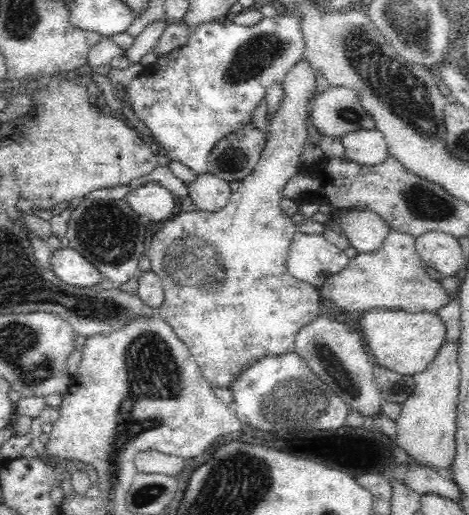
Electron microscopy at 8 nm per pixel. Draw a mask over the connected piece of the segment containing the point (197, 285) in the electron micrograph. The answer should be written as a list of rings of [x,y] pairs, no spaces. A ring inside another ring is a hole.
[[[303,59],[298,62],[294,68],[290,68],[285,74],[282,85],[282,98],[280,100],[277,110],[272,114],[274,120],[268,122],[268,140],[266,140],[262,153],[258,160],[258,166],[252,169],[252,172],[240,181],[240,186],[237,191],[232,192],[229,202],[226,207],[219,211],[203,211],[196,209],[191,212],[180,212],[168,219],[168,222],[163,224],[163,227],[156,232],[151,239],[150,250],[147,256],[151,261],[151,269],[159,276],[164,289],[164,300],[158,308],[158,315],[172,327],[172,330],[178,338],[185,343],[190,351],[191,357],[198,363],[202,376],[211,384],[211,386],[220,386],[226,388],[238,378],[238,372],[242,370],[242,366],[254,364],[256,359],[266,356],[266,354],[282,354],[286,352],[295,351],[295,337],[298,330],[301,330],[310,320],[316,318],[321,314],[319,305],[319,294],[315,286],[307,283],[302,283],[300,280],[295,280],[289,272],[287,272],[287,250],[288,246],[297,231],[296,225],[288,216],[282,216],[280,210],[280,201],[283,198],[283,190],[290,177],[296,174],[300,161],[300,154],[304,150],[306,142],[308,142],[308,127],[307,121],[309,118],[308,104],[318,92],[316,77],[318,74],[316,70],[310,67],[310,64]]]

